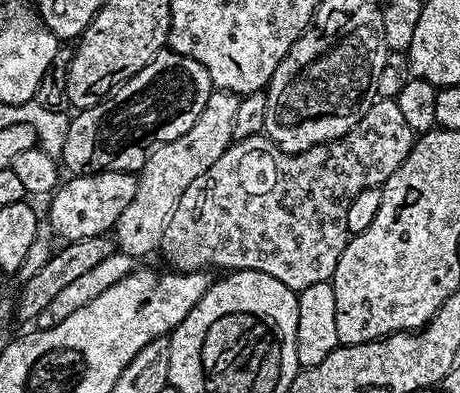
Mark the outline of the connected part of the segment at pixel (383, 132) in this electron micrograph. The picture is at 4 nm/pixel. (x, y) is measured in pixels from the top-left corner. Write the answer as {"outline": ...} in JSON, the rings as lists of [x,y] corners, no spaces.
{"outline":[[[377,98],[376,102],[370,105],[370,109],[366,109],[366,117],[362,117],[362,121],[358,121],[358,125],[350,129],[350,133],[346,133],[341,139],[311,147],[297,155],[291,155],[278,149],[278,145],[274,145],[274,141],[270,141],[263,133],[237,139],[231,147],[226,149],[226,153],[222,153],[222,157],[218,157],[218,161],[214,161],[214,165],[210,165],[210,169],[206,169],[206,173],[202,173],[202,177],[196,178],[190,185],[190,189],[186,189],[186,193],[182,193],[182,201],[178,201],[178,209],[174,209],[174,217],[170,217],[170,225],[166,225],[166,233],[162,233],[162,241],[158,248],[159,254],[164,254],[165,261],[172,266],[169,268],[176,271],[202,271],[213,269],[212,267],[225,267],[223,270],[228,273],[234,271],[270,273],[270,277],[278,277],[282,285],[286,285],[297,293],[310,289],[310,285],[327,283],[331,280],[334,269],[338,269],[338,257],[342,257],[342,249],[346,249],[350,238],[346,225],[346,213],[350,213],[350,201],[354,201],[358,193],[371,187],[383,188],[386,180],[394,173],[394,169],[398,169],[398,165],[406,161],[413,142],[414,132],[410,129],[410,125],[406,125],[402,112],[398,110],[396,100],[382,98]]]}

